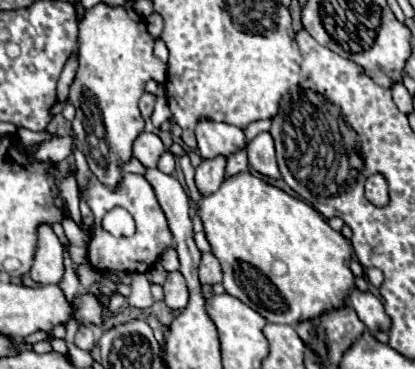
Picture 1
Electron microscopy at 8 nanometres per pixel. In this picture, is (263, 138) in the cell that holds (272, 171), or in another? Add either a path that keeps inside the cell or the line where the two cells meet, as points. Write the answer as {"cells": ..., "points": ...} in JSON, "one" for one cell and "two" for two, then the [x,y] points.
{"cells":"one","points":[[267,155]]}

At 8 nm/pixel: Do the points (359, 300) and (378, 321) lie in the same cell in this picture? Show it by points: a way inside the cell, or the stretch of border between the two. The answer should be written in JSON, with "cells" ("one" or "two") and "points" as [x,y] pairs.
{"cells":"one","points":[[376,305]]}

